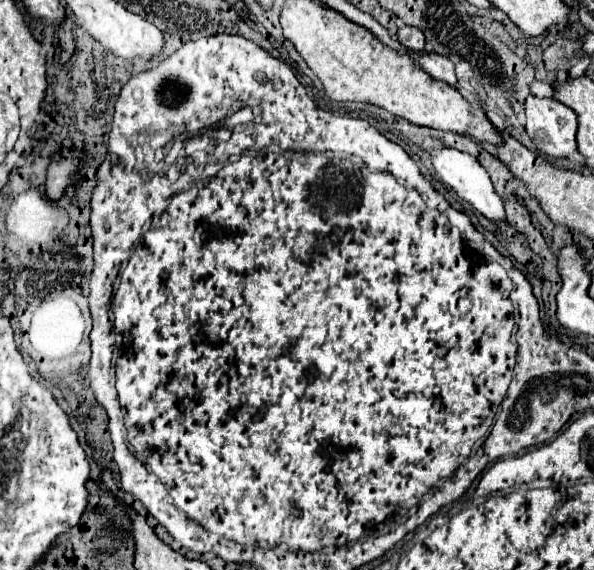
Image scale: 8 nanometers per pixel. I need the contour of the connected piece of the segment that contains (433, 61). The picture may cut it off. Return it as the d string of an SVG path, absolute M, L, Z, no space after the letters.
M424 52L420 56L420 66L430 76L434 76L436 80L442 80L442 82L446 82L450 86L458 86L456 74L454 74L454 64L446 56L440 56L436 52Z

